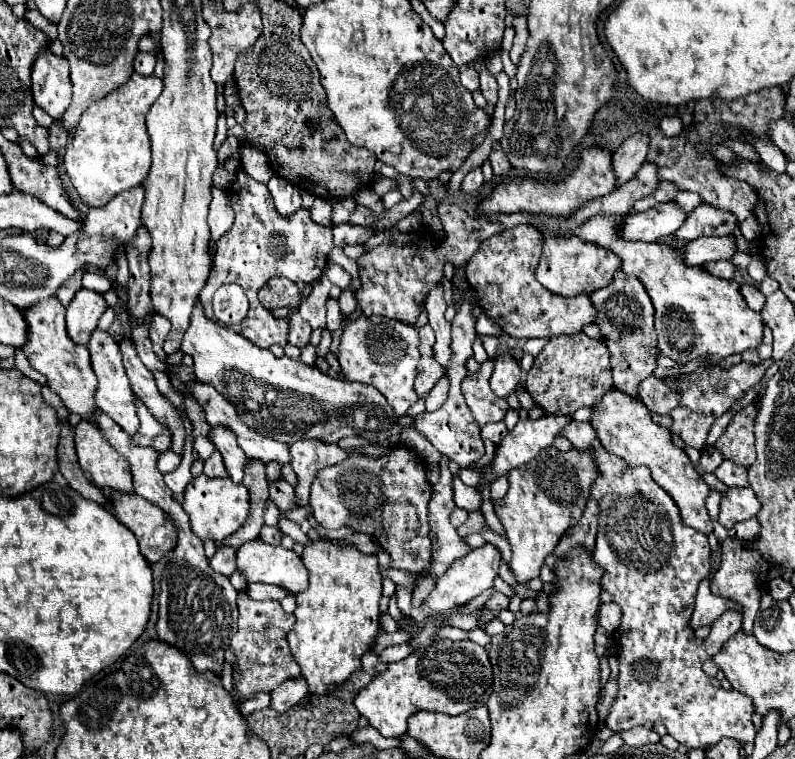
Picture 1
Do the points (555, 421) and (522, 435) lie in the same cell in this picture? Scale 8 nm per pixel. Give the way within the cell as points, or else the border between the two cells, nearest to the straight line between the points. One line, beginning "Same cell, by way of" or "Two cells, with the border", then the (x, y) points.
Same cell, by way of (540, 433)

